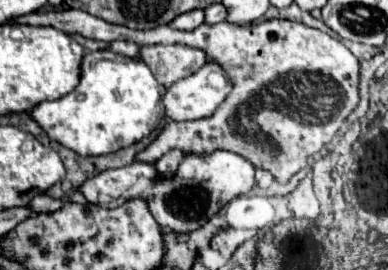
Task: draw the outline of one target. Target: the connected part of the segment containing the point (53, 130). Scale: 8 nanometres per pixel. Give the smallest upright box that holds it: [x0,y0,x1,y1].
[30,50,166,156]

